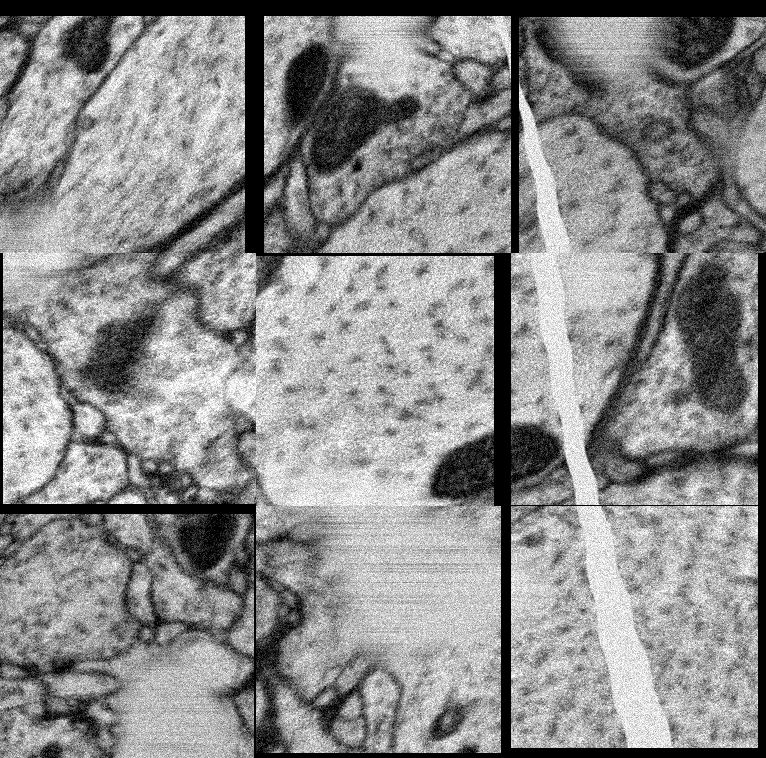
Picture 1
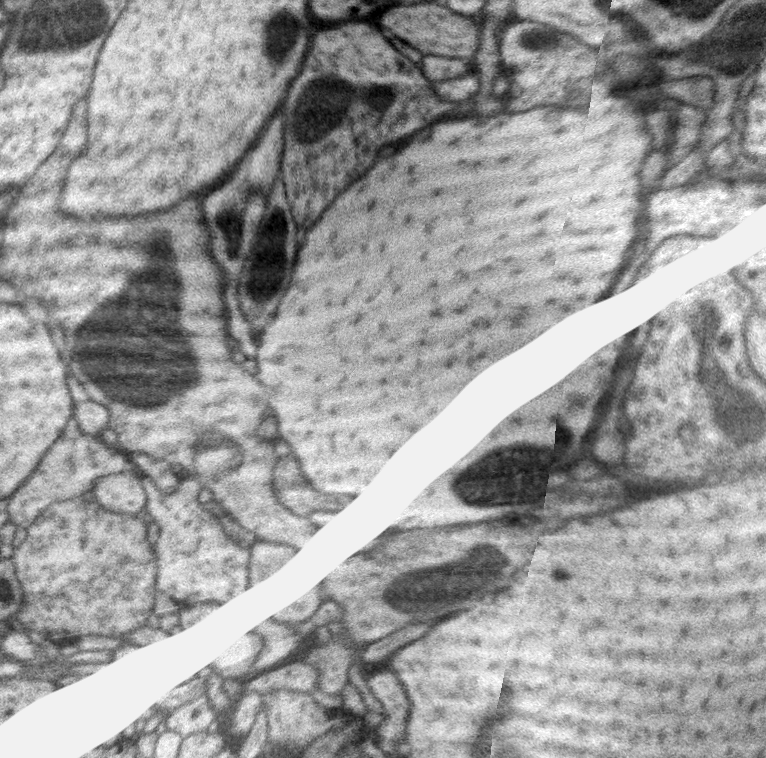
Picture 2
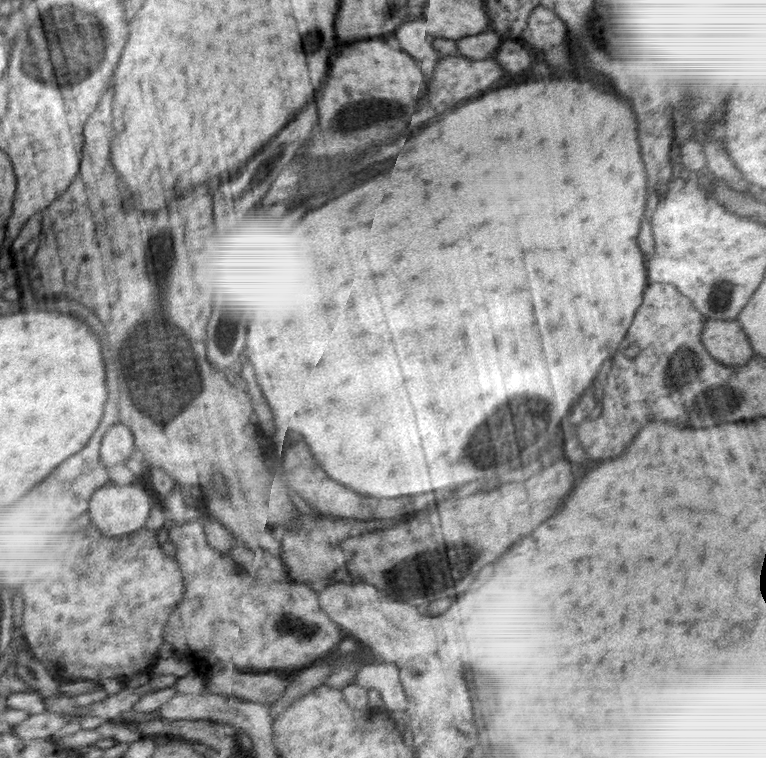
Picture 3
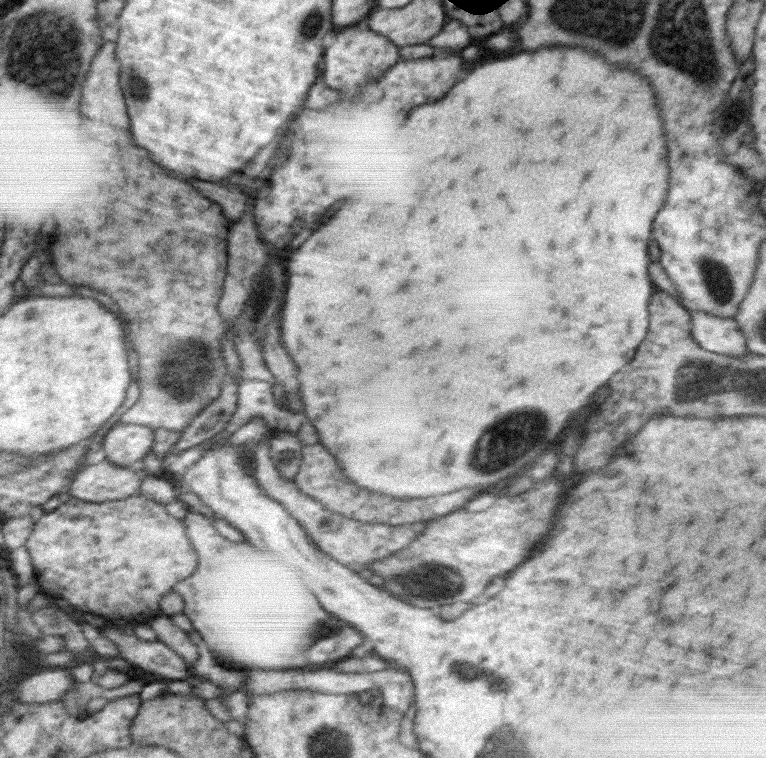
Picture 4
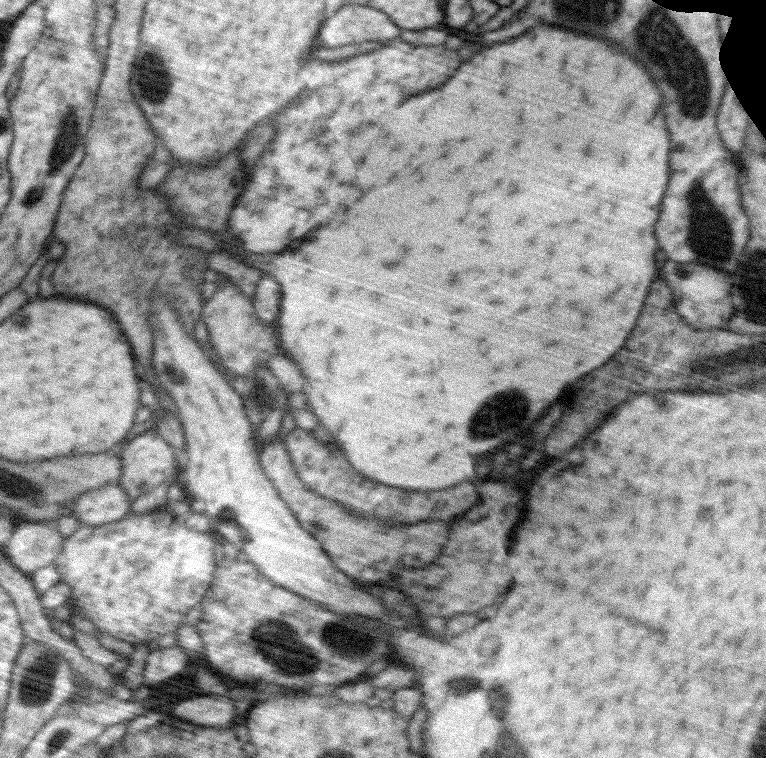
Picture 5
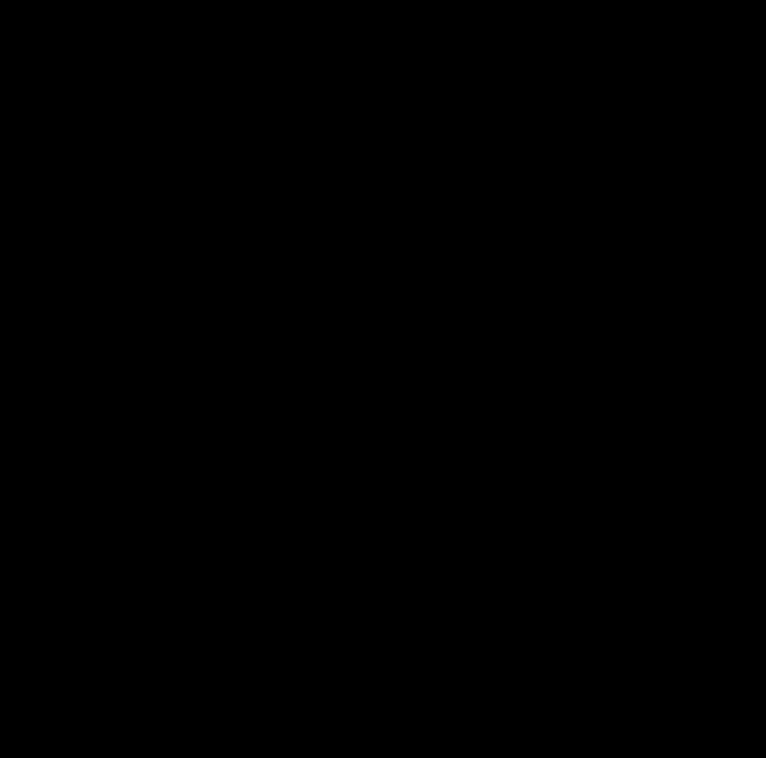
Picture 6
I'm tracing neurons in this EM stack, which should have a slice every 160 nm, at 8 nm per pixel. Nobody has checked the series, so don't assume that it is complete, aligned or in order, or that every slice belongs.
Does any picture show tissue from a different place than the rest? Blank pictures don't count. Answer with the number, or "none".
none

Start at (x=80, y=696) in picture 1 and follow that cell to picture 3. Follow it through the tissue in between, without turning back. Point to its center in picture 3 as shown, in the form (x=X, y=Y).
(x=267, y=688)

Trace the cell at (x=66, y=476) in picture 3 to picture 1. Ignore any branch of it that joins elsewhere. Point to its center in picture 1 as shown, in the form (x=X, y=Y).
(x=94, y=471)

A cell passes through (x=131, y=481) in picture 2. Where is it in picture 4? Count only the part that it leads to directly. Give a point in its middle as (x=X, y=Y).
(x=103, y=483)

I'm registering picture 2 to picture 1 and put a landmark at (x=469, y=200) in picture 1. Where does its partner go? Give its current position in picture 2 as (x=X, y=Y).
(x=444, y=185)

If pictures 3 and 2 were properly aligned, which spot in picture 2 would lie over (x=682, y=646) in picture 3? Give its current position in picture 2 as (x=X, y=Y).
(x=729, y=684)

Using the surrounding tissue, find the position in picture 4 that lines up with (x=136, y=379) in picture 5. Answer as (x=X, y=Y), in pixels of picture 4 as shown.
(x=134, y=369)

